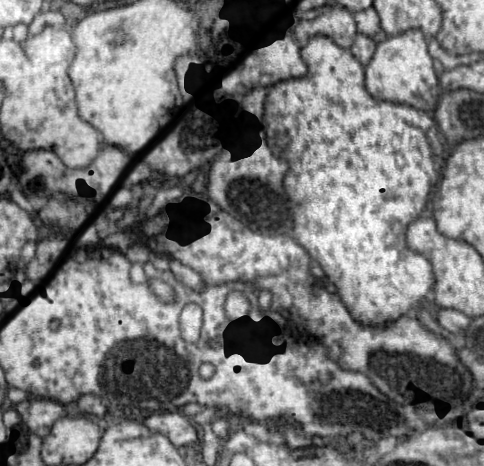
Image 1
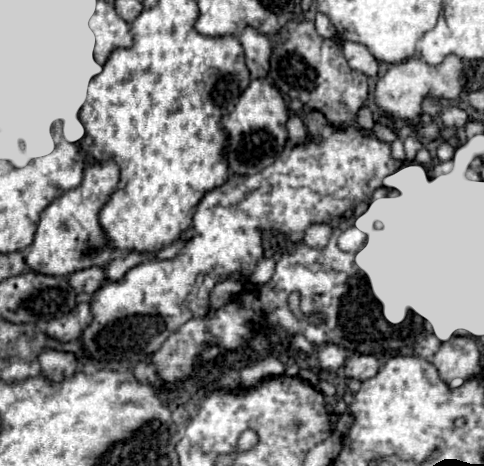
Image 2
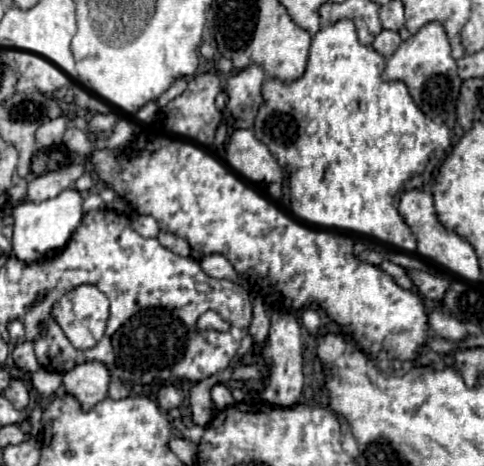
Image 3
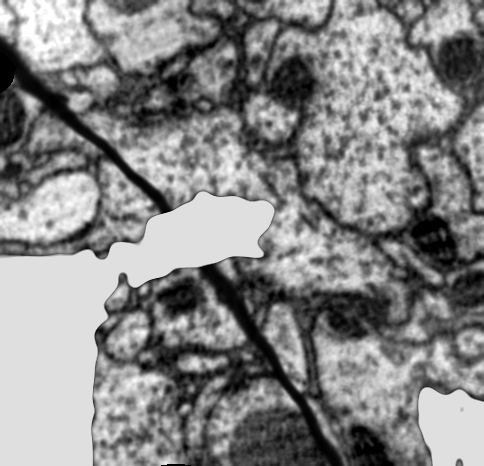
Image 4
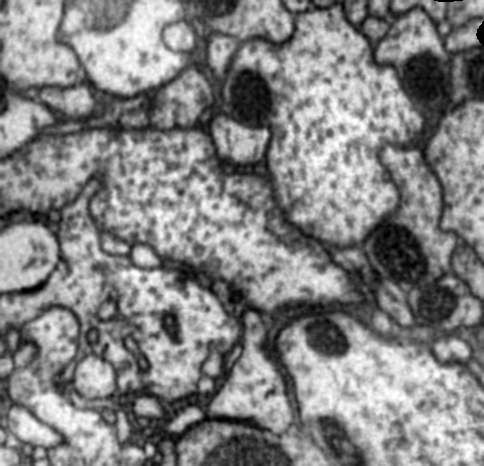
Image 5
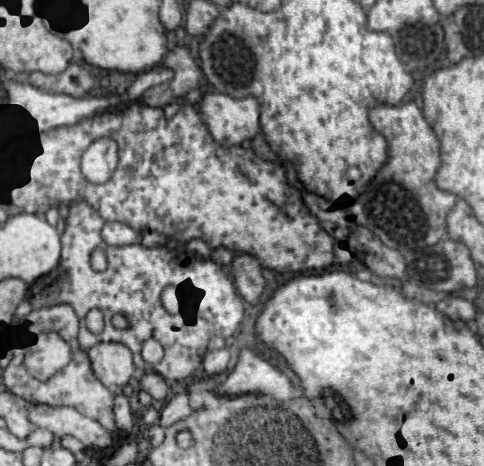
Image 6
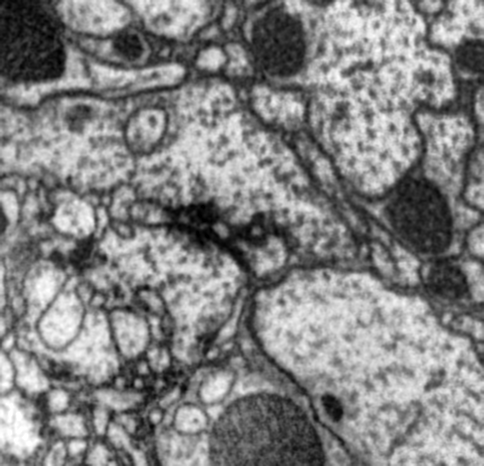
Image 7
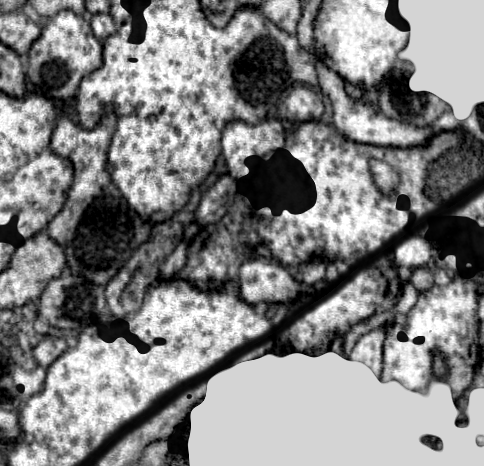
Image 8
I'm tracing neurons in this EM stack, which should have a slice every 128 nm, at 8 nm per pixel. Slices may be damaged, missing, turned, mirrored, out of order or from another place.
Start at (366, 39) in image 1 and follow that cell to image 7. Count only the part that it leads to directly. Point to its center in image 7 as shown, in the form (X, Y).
(431, 4)

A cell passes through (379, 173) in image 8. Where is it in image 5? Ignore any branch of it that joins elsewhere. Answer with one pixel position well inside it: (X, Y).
(88, 277)

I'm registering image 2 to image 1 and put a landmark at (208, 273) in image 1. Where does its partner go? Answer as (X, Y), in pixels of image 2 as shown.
(307, 220)

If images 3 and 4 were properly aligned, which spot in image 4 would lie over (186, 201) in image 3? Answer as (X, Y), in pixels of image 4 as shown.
(188, 191)

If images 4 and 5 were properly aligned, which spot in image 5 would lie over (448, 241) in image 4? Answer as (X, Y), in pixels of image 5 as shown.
(419, 262)

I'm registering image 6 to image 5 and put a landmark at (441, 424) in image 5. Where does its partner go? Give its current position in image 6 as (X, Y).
(452, 388)

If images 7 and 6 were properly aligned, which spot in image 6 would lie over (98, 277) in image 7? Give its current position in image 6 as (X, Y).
(77, 308)

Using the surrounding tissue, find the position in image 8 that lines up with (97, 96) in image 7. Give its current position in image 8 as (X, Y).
(440, 157)

